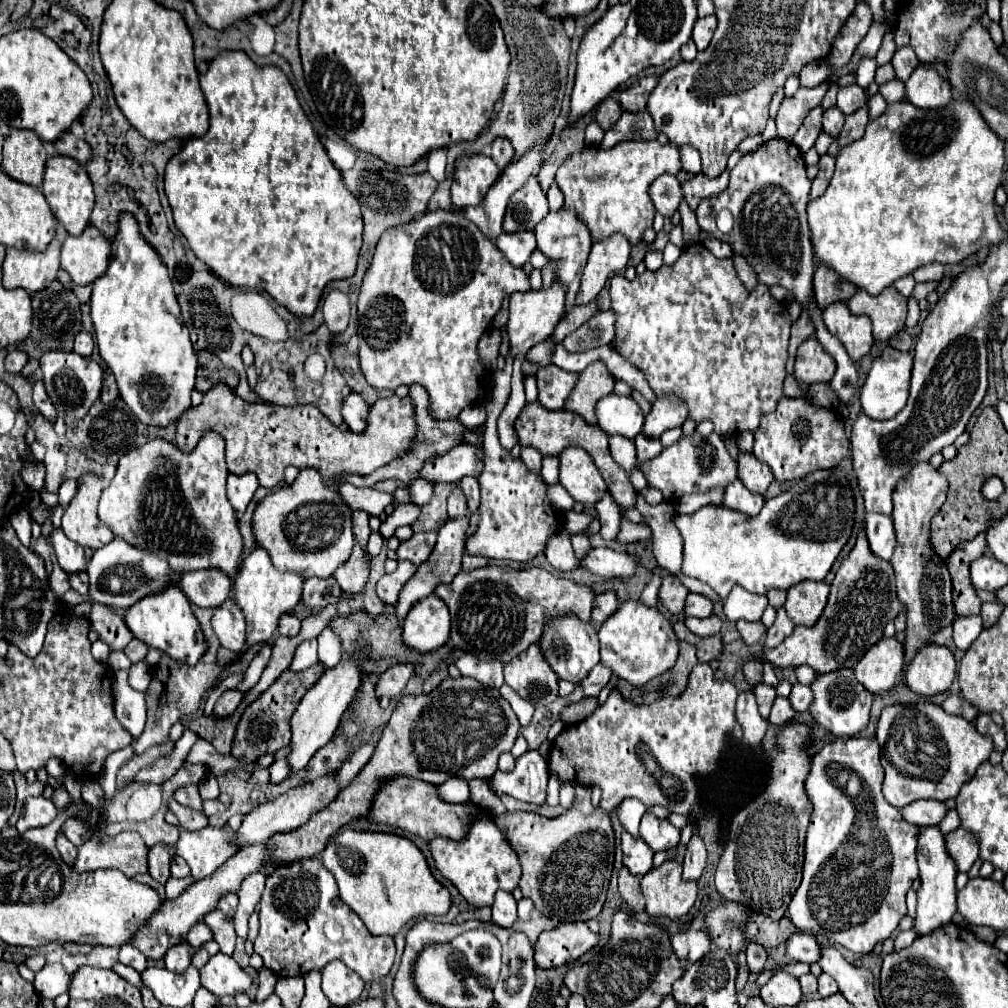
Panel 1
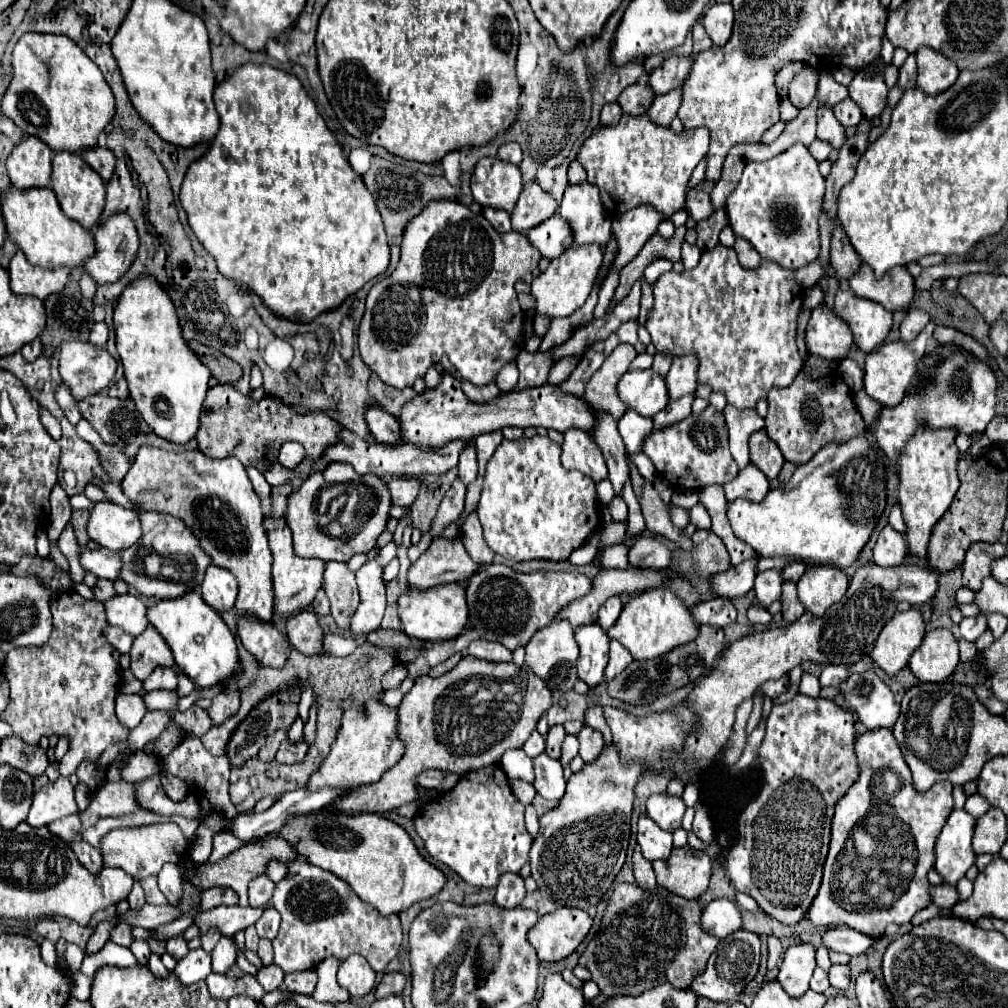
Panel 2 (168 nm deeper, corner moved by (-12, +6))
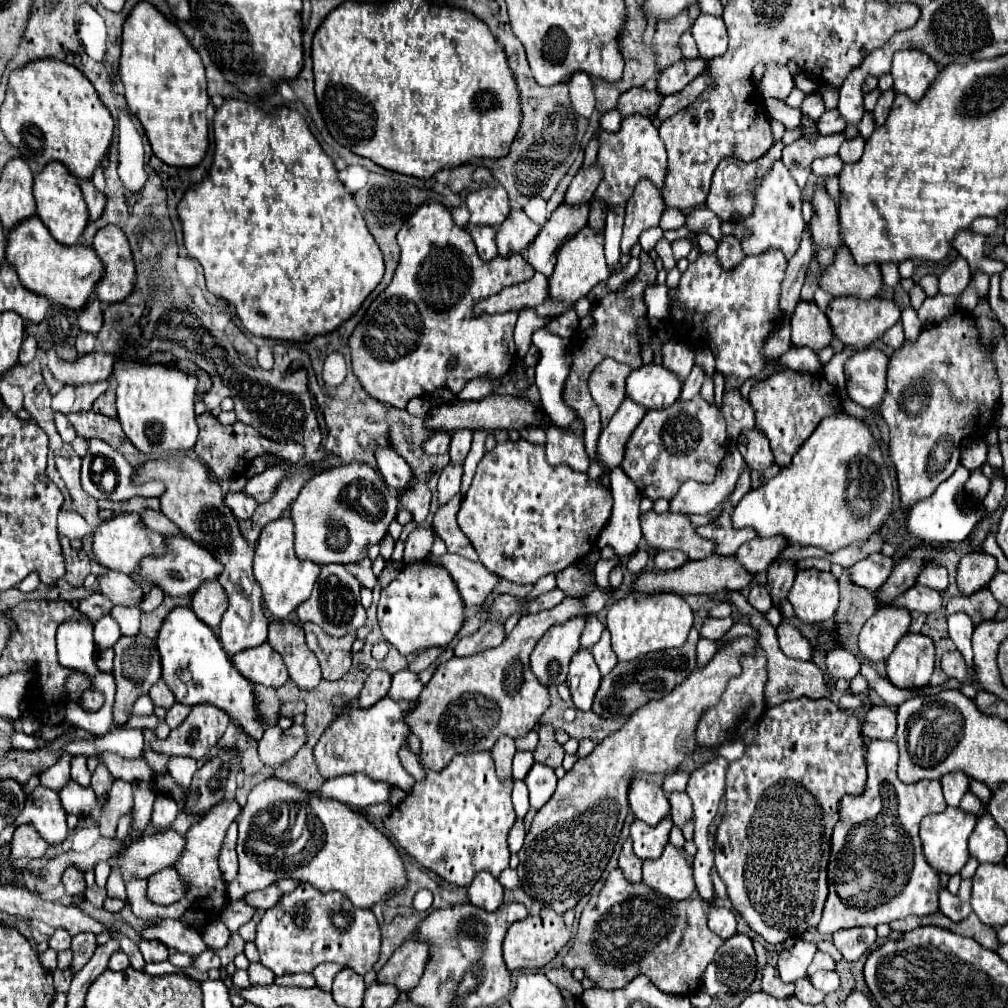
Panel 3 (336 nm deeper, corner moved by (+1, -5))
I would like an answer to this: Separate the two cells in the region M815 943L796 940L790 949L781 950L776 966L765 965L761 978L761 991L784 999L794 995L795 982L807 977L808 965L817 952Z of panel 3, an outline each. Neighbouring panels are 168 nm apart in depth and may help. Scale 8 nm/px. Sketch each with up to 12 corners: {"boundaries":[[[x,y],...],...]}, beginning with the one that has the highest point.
{"boundaries":[[[796,940],[781,950],[776,969],[784,982],[807,977],[815,943]],[[765,965],[761,991],[775,998],[794,995],[795,984],[784,983],[775,966]]]}

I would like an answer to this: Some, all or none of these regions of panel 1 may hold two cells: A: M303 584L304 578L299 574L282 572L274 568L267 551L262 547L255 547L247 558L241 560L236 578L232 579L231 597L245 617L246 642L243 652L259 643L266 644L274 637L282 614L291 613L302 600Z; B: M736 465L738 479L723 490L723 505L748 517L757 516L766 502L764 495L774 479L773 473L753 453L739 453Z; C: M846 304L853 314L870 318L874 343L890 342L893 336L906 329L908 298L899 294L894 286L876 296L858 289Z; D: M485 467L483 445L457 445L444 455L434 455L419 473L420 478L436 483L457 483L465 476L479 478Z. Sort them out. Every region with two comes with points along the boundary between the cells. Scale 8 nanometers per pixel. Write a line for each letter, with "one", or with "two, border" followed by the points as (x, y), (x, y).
A: one
B: two, border (738, 478), (752, 493), (763, 495)
C: one
D: one

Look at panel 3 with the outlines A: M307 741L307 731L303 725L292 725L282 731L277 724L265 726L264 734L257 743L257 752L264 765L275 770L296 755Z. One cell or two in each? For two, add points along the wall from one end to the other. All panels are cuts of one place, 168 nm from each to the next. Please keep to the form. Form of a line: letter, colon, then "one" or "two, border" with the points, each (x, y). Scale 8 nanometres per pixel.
A: one

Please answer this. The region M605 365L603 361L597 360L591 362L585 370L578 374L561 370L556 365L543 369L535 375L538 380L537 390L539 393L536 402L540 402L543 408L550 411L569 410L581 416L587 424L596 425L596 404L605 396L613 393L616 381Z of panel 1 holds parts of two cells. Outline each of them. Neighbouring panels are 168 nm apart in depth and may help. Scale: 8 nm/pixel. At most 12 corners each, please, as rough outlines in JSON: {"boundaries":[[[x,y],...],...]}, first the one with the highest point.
{"boundaries":[[[603,361],[577,374],[564,409],[596,425],[616,379]],[[551,365],[535,376],[536,402],[564,409],[577,373]]]}

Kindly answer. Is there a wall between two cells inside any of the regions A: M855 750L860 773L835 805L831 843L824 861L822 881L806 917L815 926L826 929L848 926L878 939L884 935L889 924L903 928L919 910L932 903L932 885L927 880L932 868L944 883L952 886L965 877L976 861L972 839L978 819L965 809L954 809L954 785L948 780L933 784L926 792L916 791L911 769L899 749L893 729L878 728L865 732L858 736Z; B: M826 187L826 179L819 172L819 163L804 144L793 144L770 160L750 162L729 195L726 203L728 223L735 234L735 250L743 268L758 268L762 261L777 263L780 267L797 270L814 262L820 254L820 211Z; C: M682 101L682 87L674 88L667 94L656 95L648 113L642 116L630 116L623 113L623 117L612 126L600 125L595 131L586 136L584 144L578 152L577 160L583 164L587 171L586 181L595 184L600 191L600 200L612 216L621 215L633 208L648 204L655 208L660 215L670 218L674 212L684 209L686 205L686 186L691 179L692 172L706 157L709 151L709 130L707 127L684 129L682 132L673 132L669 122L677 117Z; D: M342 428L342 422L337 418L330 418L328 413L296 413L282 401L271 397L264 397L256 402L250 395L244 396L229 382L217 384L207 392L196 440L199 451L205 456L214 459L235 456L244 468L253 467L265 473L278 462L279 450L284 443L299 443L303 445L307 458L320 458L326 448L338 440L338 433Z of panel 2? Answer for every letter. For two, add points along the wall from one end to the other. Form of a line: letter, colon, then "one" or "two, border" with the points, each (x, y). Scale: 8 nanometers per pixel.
A: two, border (953, 808), (944, 821), (934, 843), (934, 867)
B: two, border (736, 239), (744, 238), (758, 253), (761, 261)
C: two, border (648, 113), (647, 115), (653, 121), (668, 127)
D: one

